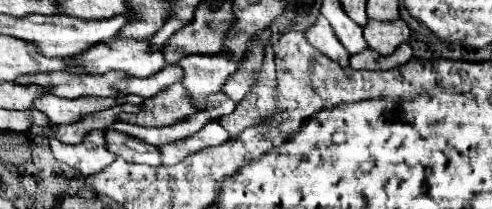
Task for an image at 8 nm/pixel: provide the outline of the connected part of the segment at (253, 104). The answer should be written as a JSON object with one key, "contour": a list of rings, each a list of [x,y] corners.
{"contour":[[[267,46],[263,68],[257,74],[257,82],[253,84],[249,94],[245,94],[245,98],[237,104],[237,110],[233,110],[233,114],[227,114],[225,118],[219,118],[217,122],[227,130],[231,138],[239,136],[249,126],[267,122],[277,108],[275,92],[277,92],[277,78],[275,78],[273,50],[271,46]]]}

